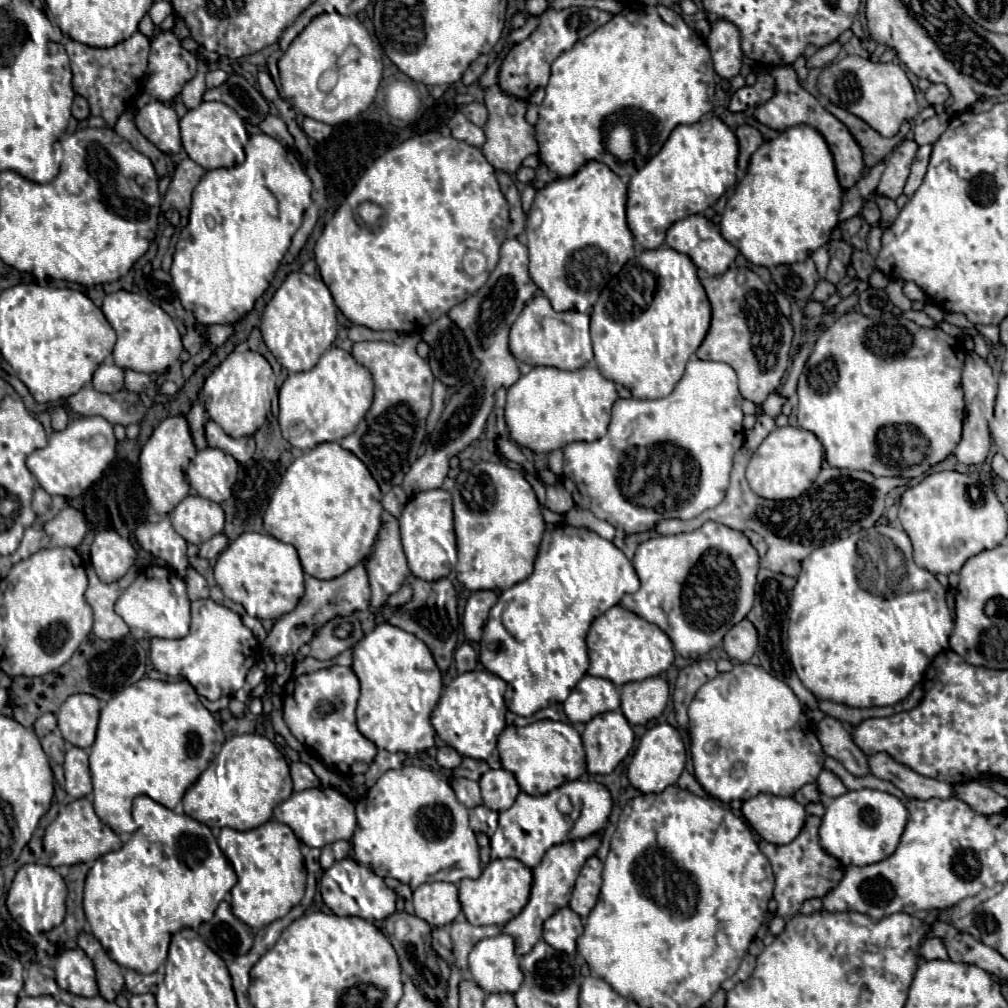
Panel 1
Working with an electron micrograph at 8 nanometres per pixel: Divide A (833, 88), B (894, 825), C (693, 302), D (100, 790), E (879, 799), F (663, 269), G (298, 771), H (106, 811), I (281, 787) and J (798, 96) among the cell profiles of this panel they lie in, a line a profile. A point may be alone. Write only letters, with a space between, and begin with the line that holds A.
A
B E
C F
D H
G
I
J

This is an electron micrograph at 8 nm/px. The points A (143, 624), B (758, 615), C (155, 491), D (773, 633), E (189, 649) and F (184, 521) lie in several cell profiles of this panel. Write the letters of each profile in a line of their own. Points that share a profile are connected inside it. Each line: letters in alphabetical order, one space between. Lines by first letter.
A
B D
C
E
F

